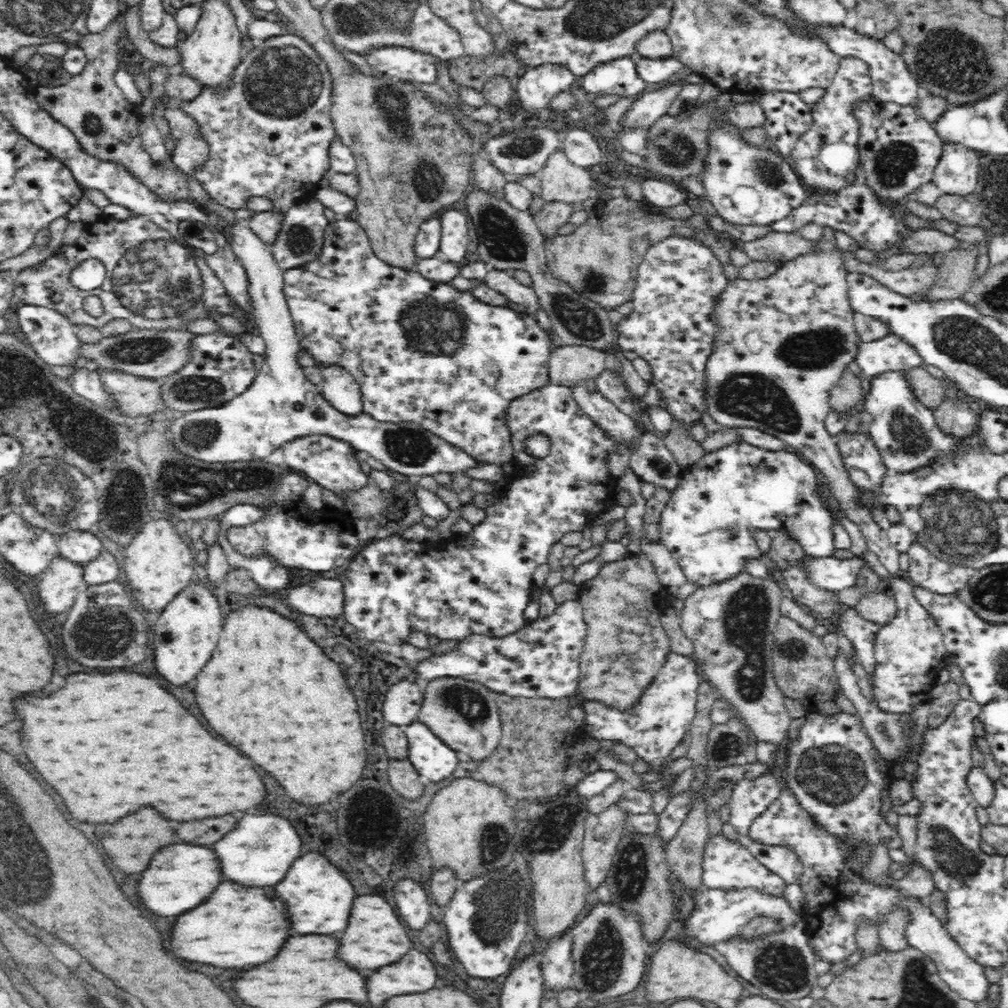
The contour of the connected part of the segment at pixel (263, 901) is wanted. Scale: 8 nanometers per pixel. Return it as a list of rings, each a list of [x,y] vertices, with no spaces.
[[[224,882],[214,898],[178,918],[174,928],[174,952],[186,960],[214,964],[220,968],[240,968],[240,966],[260,966],[276,958],[284,942],[292,936],[292,916],[288,906],[280,902],[274,888],[246,886]]]

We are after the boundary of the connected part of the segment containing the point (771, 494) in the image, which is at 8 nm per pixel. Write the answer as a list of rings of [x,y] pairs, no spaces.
[[[743,440],[706,453],[698,464],[684,469],[680,488],[671,494],[661,514],[660,541],[679,563],[688,582],[705,587],[732,578],[744,570],[748,558],[763,558],[754,538],[757,530],[776,531],[786,528],[806,554],[820,559],[836,556],[836,526],[836,519],[821,505],[818,478],[810,462],[799,454],[770,452]]]

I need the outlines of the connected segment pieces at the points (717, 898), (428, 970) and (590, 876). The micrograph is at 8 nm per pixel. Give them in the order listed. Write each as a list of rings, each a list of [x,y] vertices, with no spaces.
[[[701,889],[694,894],[694,909],[690,918],[684,922],[684,932],[692,940],[697,940],[706,946],[714,945],[718,941],[729,939],[737,935],[741,926],[751,918],[758,915],[768,915],[778,919],[780,928],[788,927],[800,920],[800,916],[790,907],[788,901],[783,898],[771,898],[760,894],[757,890],[714,890]]]
[[[412,949],[400,962],[370,976],[370,1002],[378,1006],[394,996],[422,994],[436,988],[438,980],[436,966],[428,954]]]
[[[616,802],[604,812],[590,815],[586,820],[581,851],[589,890],[594,890],[605,882],[614,860],[614,853],[626,832],[624,828],[628,818],[630,811],[626,811]]]

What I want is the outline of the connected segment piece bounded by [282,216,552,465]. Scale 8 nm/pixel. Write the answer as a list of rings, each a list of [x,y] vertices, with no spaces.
[[[341,216],[332,219],[324,229],[323,245],[318,258],[307,262],[302,267],[282,271],[284,294],[290,314],[294,319],[300,349],[314,358],[318,366],[338,365],[346,369],[360,385],[363,412],[370,414],[378,422],[402,424],[410,422],[425,428],[449,442],[452,446],[470,454],[470,456],[489,463],[502,464],[514,456],[512,433],[509,427],[510,402],[540,390],[549,385],[550,354],[552,344],[546,333],[538,326],[538,321],[532,315],[516,312],[509,307],[492,306],[478,300],[472,291],[460,291],[451,282],[436,282],[424,277],[417,265],[411,267],[392,266],[383,261],[373,251],[373,242],[366,236],[366,230],[361,227],[358,219]]]

